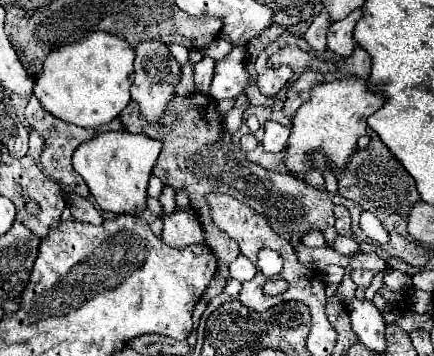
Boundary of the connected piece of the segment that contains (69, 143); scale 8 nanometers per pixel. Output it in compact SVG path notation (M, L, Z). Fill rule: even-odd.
M34 95L30 97L28 101L28 107L26 107L26 121L38 131L38 135L44 139L44 149L42 149L42 155L40 155L40 165L42 169L56 181L56 183L64 183L66 187L70 187L74 193L78 193L80 197L88 197L88 187L84 183L84 179L72 169L72 153L76 151L76 147L88 139L94 137L92 131L88 129L82 129L82 127L76 127L76 125L70 125L70 123L64 123L60 119L54 119L54 115L42 111L42 105L34 99Z

